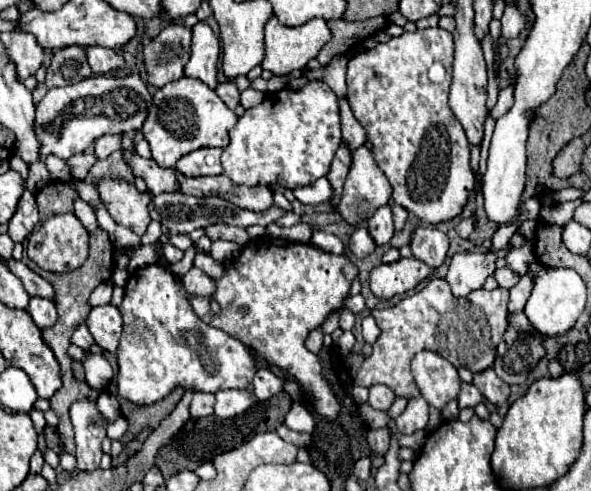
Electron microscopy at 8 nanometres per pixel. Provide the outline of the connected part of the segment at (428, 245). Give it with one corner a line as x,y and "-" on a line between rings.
417,227
411,235
413,257
431,267
439,267
445,261
447,249
449,237
441,233
437,227

